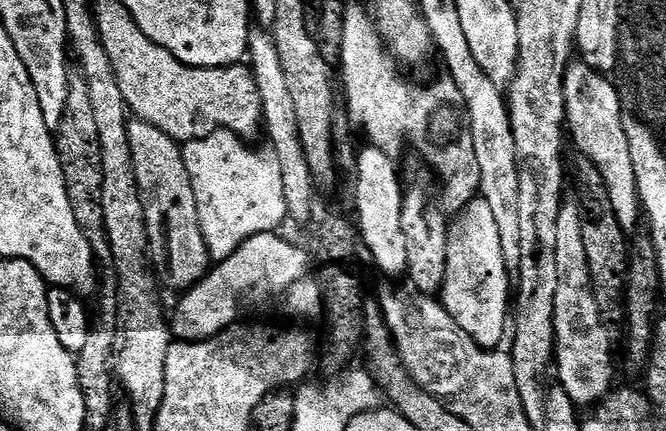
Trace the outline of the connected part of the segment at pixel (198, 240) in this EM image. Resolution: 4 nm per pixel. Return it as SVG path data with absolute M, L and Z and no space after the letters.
M135 118L129 119L128 137L132 169L136 171L136 185L141 190L145 205L168 204L164 208L164 224L168 227L168 237L164 240L168 247L168 280L179 290L190 289L210 271L210 244L202 227L200 204L192 189L192 176L186 170L181 145L162 134L162 130Z

